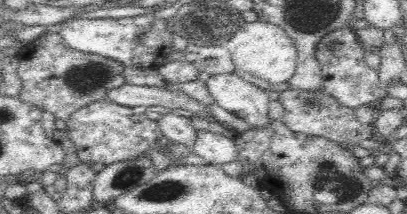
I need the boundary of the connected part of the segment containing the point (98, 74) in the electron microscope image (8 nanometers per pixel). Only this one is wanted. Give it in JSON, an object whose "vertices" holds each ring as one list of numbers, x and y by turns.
{"vertices":[[57,33,44,34,29,42,17,56,17,74,23,88,18,97,61,121,67,121,73,113,87,109,97,101,109,102,109,91,127,84,123,75,125,65,114,59,71,49]]}

